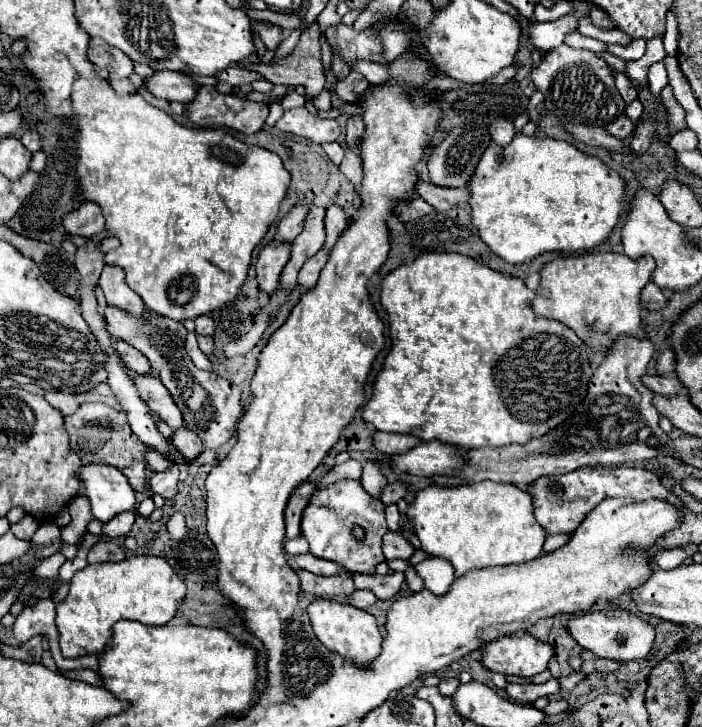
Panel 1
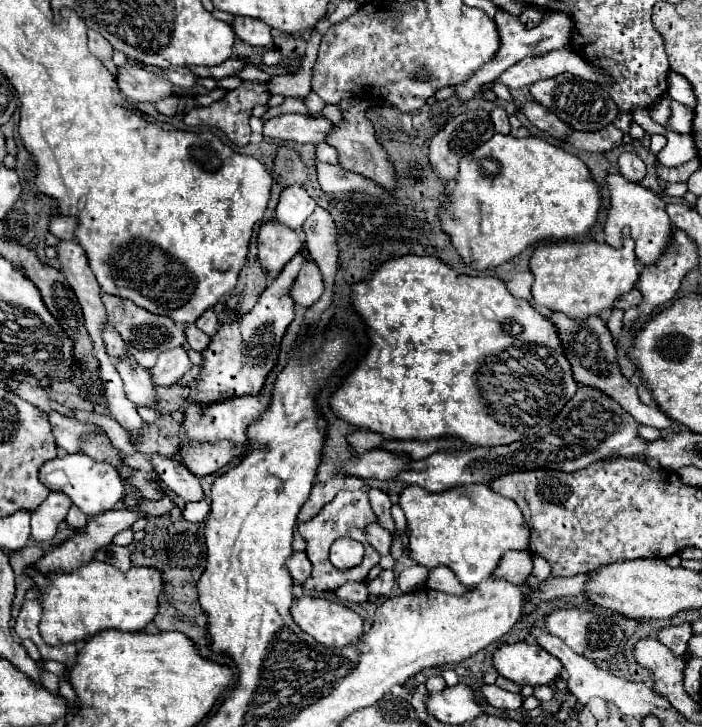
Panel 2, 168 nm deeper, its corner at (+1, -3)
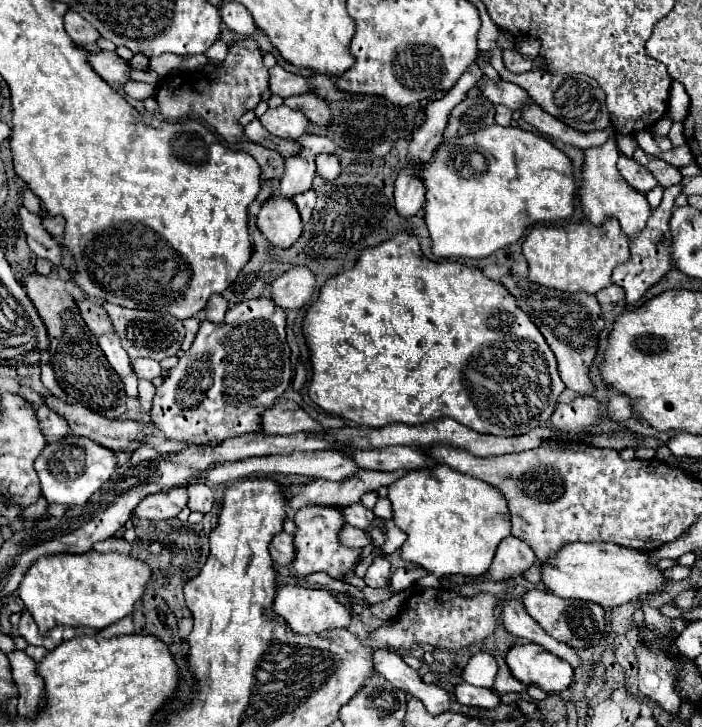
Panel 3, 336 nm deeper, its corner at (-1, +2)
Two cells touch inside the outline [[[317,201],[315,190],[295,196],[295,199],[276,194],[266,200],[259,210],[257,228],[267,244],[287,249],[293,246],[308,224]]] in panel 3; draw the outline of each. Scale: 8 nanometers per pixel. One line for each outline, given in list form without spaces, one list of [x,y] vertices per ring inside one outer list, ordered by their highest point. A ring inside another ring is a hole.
[[[315,190],[307,191],[306,194],[295,196],[295,199],[292,199],[292,202],[295,202],[295,205],[297,205],[302,223],[308,224],[309,220],[311,220],[316,201],[317,193],[315,193]]]
[[[276,194],[266,200],[256,215],[257,228],[267,244],[287,249],[293,246],[303,231],[301,215],[292,199]]]

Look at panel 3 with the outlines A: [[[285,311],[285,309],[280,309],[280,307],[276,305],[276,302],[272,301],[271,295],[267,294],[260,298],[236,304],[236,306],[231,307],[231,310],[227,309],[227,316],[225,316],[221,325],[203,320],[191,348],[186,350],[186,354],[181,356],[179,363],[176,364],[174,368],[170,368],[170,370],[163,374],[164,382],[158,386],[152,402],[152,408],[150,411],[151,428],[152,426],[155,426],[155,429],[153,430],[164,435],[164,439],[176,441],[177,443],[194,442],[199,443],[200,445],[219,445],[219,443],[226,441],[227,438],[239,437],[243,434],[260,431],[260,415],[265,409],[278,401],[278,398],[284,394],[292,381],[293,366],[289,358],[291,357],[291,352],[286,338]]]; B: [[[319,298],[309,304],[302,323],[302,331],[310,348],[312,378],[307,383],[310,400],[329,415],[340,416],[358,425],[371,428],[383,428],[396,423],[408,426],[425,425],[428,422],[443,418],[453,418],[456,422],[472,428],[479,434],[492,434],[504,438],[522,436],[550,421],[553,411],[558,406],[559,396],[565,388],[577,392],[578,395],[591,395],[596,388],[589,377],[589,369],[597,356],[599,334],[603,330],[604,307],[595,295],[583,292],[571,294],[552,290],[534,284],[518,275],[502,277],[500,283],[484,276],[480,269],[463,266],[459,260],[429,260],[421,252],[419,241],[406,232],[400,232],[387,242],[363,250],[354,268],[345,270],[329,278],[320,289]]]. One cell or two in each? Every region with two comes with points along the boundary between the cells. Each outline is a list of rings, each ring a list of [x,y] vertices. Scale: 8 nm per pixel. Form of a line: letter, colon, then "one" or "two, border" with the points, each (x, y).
A: one
B: two, border (500, 283), (528, 315), (550, 347), (554, 354), (558, 376), (565, 387)

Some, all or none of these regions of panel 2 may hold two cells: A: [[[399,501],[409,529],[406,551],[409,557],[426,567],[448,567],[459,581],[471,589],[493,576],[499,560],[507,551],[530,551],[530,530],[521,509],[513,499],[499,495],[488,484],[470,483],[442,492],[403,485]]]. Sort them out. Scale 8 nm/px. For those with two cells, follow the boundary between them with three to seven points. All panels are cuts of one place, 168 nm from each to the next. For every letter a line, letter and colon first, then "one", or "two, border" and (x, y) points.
A: one

